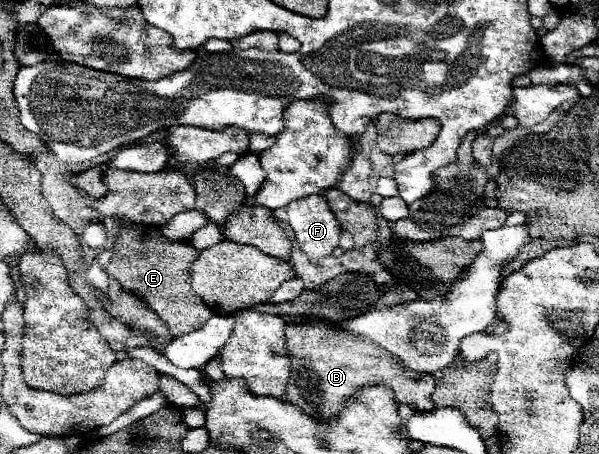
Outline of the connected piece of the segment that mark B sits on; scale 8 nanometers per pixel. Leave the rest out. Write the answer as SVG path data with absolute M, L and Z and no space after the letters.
M315 319L287 325L285 335L291 359L291 381L287 385L287 401L299 407L299 411L313 417L315 421L327 423L335 419L343 411L345 401L355 397L367 385L389 387L399 405L409 405L415 411L435 409L435 403L431 399L435 391L433 375L423 375L403 367L403 363L399 363L395 355L371 341L347 333L337 335L331 323Z

